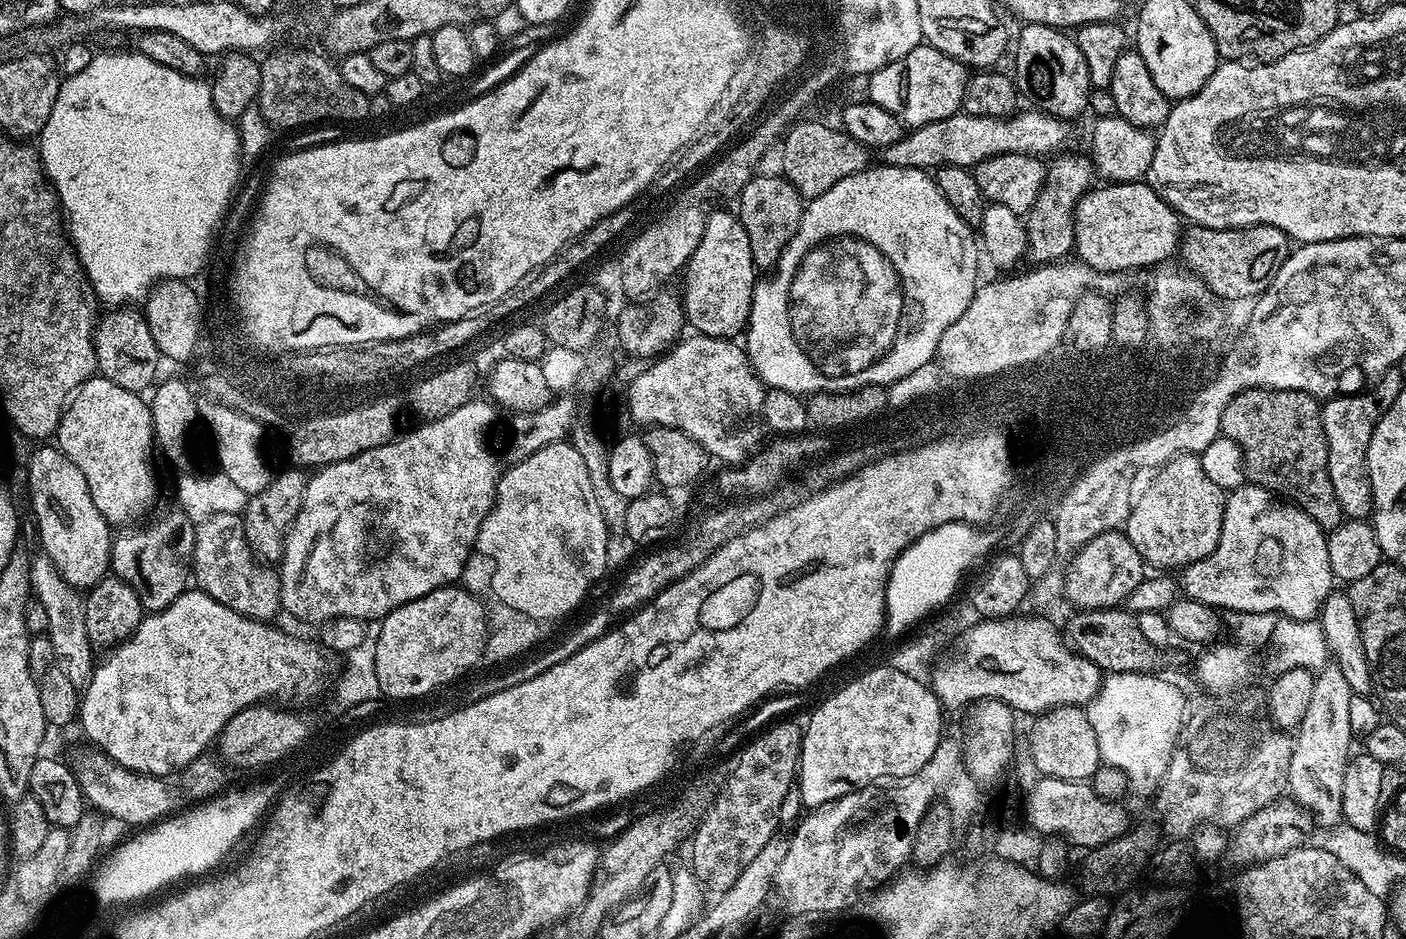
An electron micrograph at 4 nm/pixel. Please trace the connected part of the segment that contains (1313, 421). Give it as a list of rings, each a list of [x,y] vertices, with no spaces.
[[[1247,388],[1226,406],[1220,431],[1229,436],[1244,455],[1244,470],[1251,483],[1283,498],[1310,514],[1325,530],[1339,527],[1345,520],[1328,465],[1328,442],[1319,399],[1298,390]]]

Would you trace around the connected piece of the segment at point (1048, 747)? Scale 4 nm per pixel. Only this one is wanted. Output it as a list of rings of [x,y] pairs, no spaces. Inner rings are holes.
[[[1081,705],[1049,708],[1033,720],[1036,721],[1028,732],[1028,752],[1040,776],[1084,782],[1096,773],[1102,763],[1102,754],[1098,750],[1098,738],[1094,738],[1094,726],[1090,726],[1087,711]]]

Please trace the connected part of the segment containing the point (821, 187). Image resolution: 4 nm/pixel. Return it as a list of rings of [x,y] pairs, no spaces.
[[[804,120],[787,129],[783,137],[784,153],[780,156],[782,175],[798,190],[805,202],[818,198],[830,190],[830,186],[838,186],[842,178],[850,178],[854,174],[869,167],[869,149],[862,142],[855,140],[843,127],[831,128],[820,120]]]

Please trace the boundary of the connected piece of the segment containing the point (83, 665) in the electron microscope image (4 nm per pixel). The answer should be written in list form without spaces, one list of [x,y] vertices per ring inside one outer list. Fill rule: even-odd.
[[[38,556],[33,559],[31,568],[32,591],[37,603],[46,608],[48,615],[48,639],[54,647],[54,654],[58,657],[58,666],[64,671],[66,678],[73,683],[74,688],[83,692],[89,688],[96,665],[93,658],[94,649],[86,632],[84,602],[81,593],[70,586],[62,578],[60,571],[53,566],[48,557]]]

